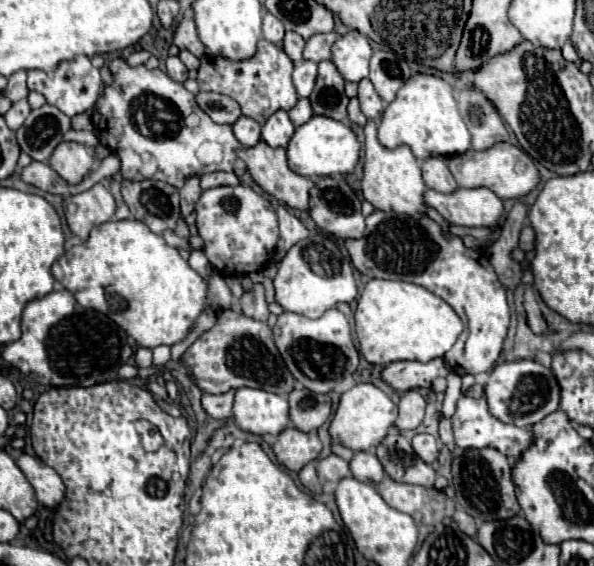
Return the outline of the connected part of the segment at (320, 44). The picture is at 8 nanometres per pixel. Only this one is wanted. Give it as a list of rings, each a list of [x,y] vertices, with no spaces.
[[[328,32],[328,34],[314,34],[304,48],[304,60],[312,60],[312,62],[322,62],[330,58],[330,46],[338,40],[336,32]]]

